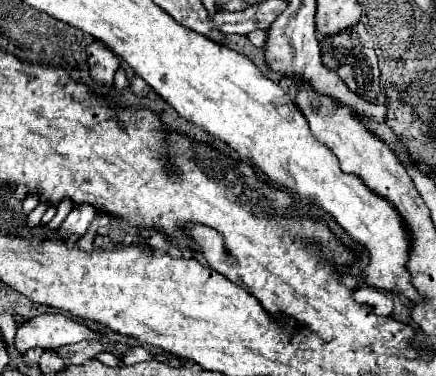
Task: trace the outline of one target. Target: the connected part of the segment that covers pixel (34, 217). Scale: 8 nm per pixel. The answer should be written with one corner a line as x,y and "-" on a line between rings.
42,202
42,204
38,204
38,206
34,208
34,212
30,212
30,214
28,214
28,218
26,218
26,226
28,226
28,230
30,230
30,232
40,224
40,218
42,218
42,214
46,212
46,206
48,206
48,204
44,204
44,202

